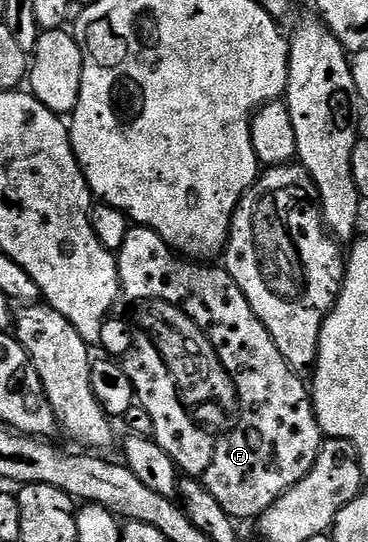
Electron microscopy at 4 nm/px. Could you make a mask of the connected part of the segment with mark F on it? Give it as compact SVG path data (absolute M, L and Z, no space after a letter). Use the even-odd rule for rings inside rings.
M132 227L128 231L128 235L124 239L124 247L118 249L116 256L118 258L120 301L123 306L126 304L126 321L131 325L130 341L134 344L134 350L126 358L121 358L120 364L132 383L137 404L142 405L144 411L148 411L148 415L152 415L154 424L152 439L157 445L164 447L164 451L168 451L174 464L187 478L199 481L213 495L216 503L220 503L224 507L224 511L229 517L256 519L261 513L268 511L268 507L272 507L272 503L276 503L276 499L280 499L282 493L287 493L289 489L296 487L296 483L300 483L300 479L304 479L304 475L308 475L308 471L312 471L312 463L316 463L318 453L322 450L324 434L314 414L312 393L307 382L305 385L302 382L303 378L288 367L288 363L284 359L284 355L280 355L272 335L268 335L264 323L260 323L260 319L252 311L244 291L240 291L240 287L225 267L209 269L211 267L209 264L183 259L166 244L164 239L160 239L160 235L156 235L156 231L141 227ZM210 352L214 352L218 356L218 365L230 376L234 389L212 389L210 391L194 389L194 380L197 379L198 373L186 362L186 357L192 356L193 353L202 357L205 353Z

